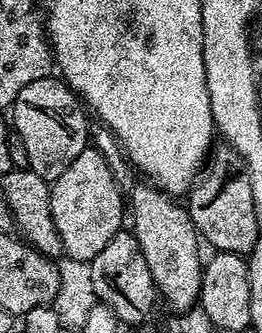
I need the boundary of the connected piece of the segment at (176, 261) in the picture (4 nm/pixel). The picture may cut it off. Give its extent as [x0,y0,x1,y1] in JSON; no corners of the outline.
[128,185,204,311]

